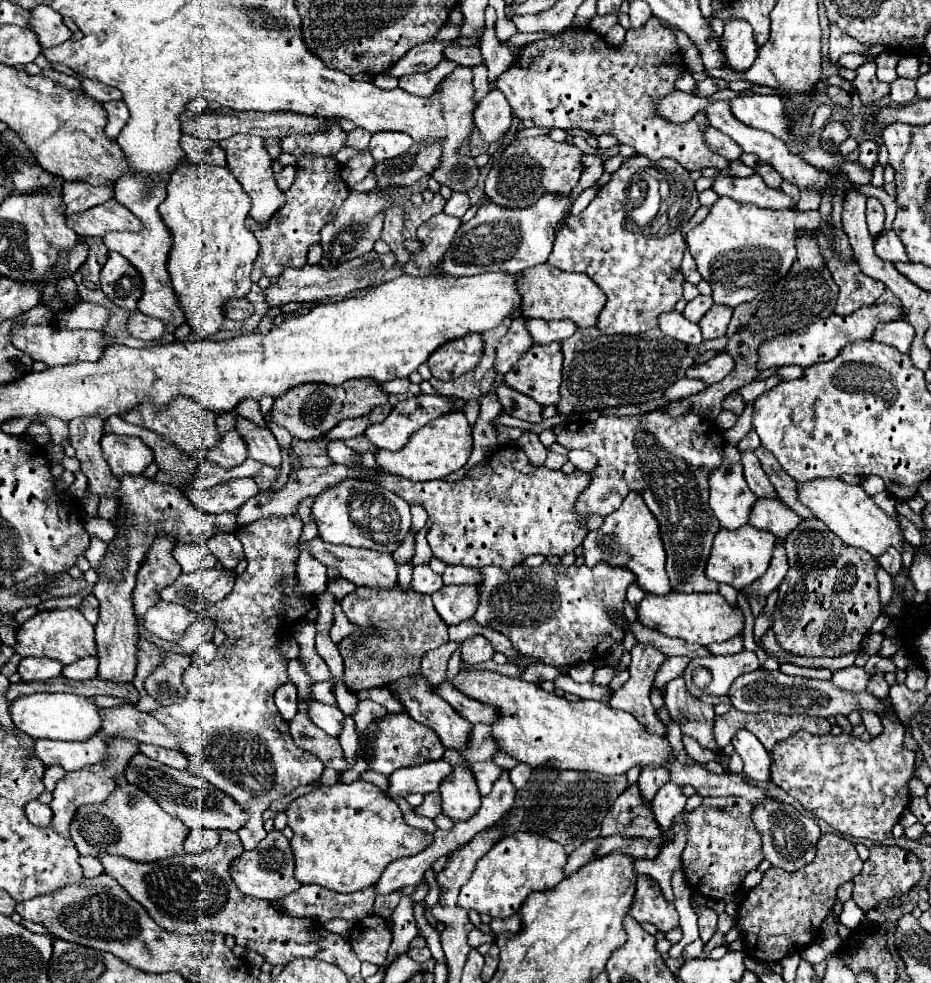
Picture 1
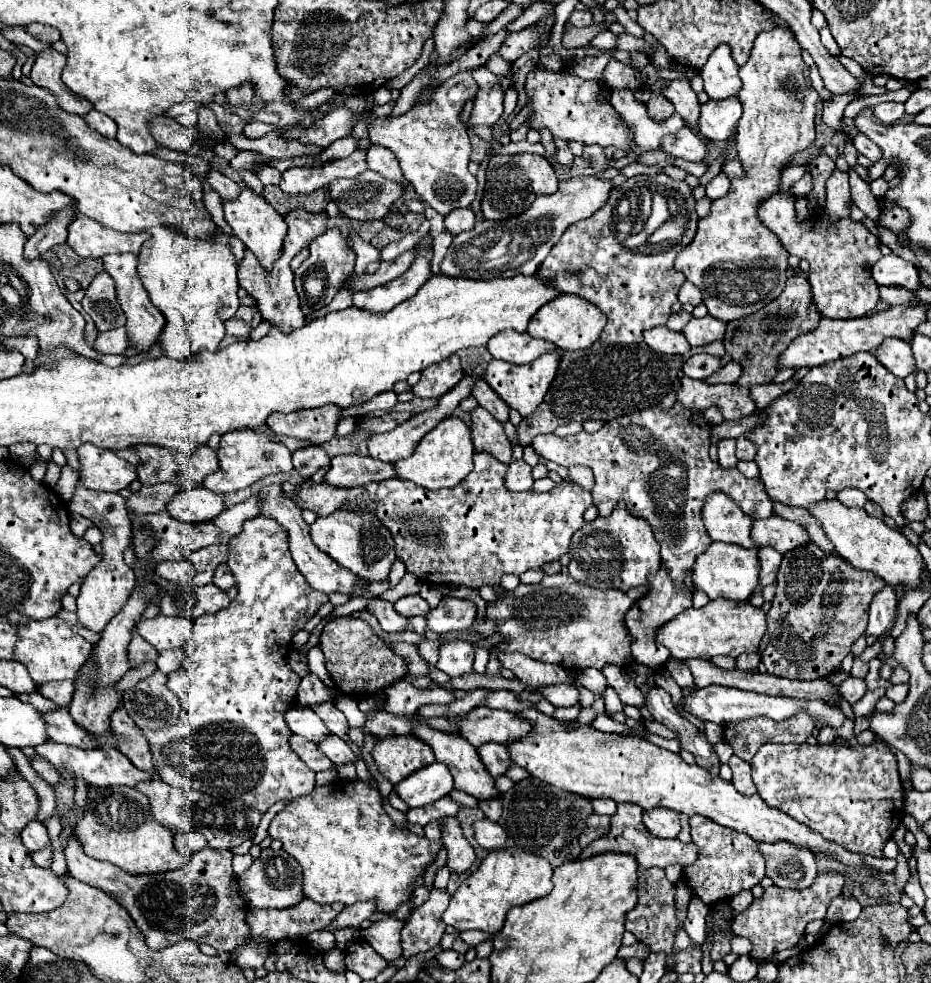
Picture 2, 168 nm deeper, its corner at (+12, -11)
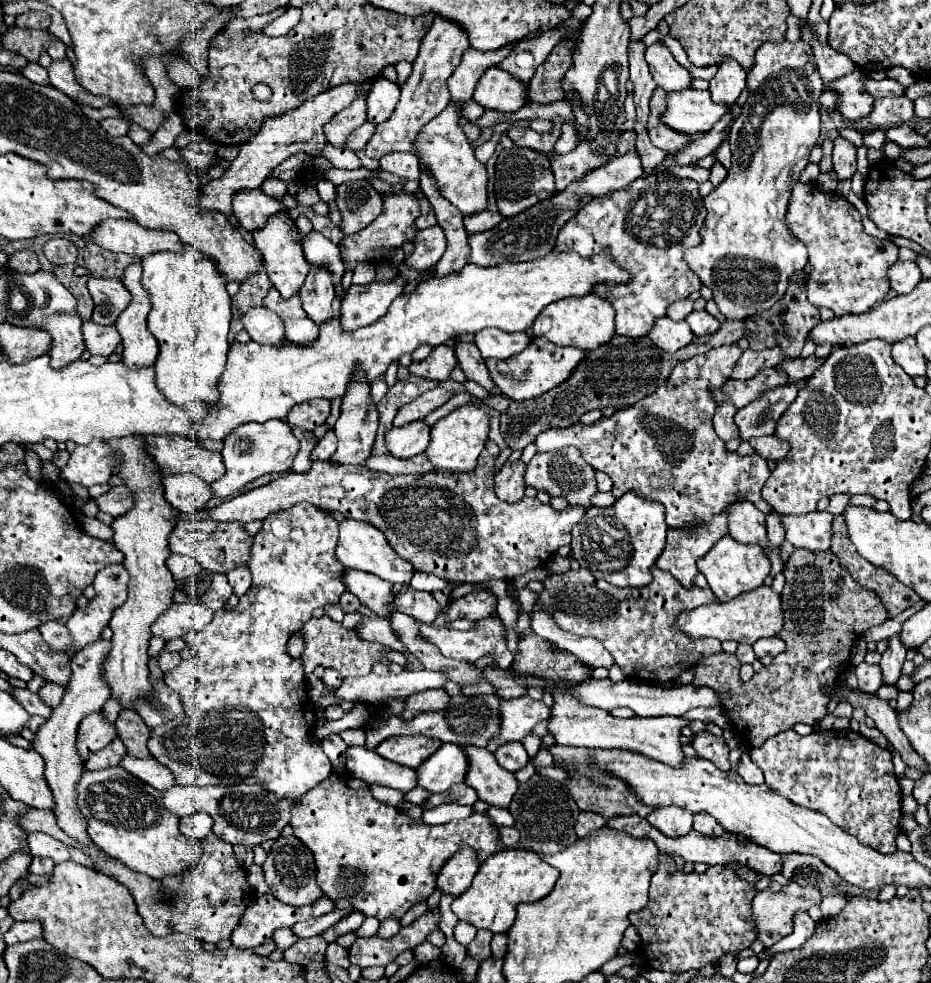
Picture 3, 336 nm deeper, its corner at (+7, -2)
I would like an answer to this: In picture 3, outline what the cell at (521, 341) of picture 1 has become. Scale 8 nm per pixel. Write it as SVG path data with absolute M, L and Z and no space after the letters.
M423 420L391 428L385 434L385 444L395 458L413 458L423 454L429 446L429 426Z

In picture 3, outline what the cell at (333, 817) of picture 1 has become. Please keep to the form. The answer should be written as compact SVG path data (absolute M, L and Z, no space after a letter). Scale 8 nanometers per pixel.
M331 774L311 792L307 792L291 810L291 826L295 836L313 852L317 866L317 886L327 898L333 900L335 908L359 910L365 916L375 916L379 922L387 918L401 918L413 904L425 902L435 890L439 870L451 856L455 856L455 852L459 852L461 844L467 844L477 852L479 864L503 850L499 828L495 826L493 830L491 820L485 814L473 812L469 818L465 818L463 834L459 834L455 822L427 826L421 820L411 820L401 810L375 800L369 786L351 774Z

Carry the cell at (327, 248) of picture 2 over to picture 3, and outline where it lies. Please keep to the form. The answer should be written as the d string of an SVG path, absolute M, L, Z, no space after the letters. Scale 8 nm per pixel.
M311 268L307 276L307 284L301 288L299 296L303 302L303 310L313 322L321 324L323 320L333 318L331 302L335 298L335 290L333 290L331 274L327 270Z

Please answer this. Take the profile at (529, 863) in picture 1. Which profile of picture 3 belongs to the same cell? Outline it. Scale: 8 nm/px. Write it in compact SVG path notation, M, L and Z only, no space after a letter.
M505 848L479 866L471 888L453 900L451 910L459 920L465 920L475 928L487 928L493 934L505 934L515 920L517 904L545 898L553 890L557 878L559 870L545 864L535 852Z

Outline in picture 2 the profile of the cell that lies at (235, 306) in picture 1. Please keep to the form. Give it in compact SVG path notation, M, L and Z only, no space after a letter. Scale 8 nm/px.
M232 317L232 321L226 321L224 327L226 327L228 335L236 335L236 337L244 337L244 335L248 335L252 331L244 321L240 321L236 317Z

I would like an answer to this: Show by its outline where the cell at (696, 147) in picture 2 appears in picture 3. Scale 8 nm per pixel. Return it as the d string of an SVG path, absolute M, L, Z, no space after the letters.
M659 124L659 126L651 126L647 128L647 134L649 134L649 140L655 148L661 148L665 150L667 154L673 154L677 150L681 150L683 146L687 146L689 138L681 132L673 132L671 128Z

